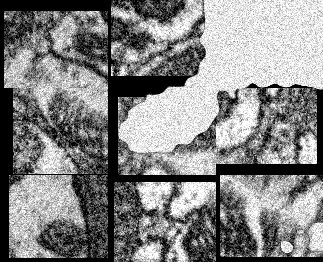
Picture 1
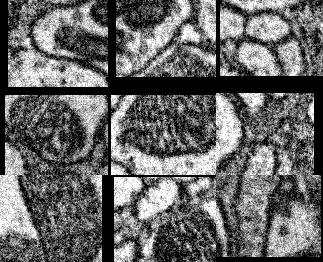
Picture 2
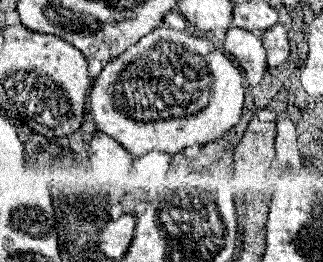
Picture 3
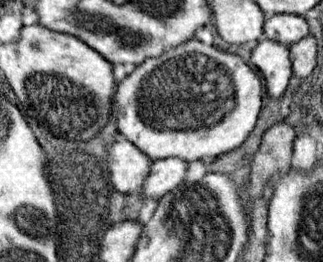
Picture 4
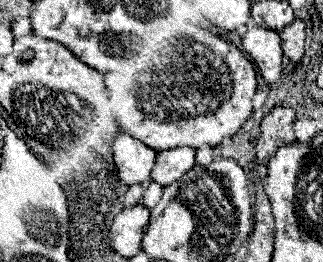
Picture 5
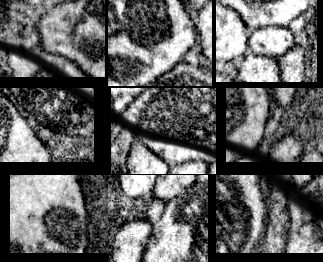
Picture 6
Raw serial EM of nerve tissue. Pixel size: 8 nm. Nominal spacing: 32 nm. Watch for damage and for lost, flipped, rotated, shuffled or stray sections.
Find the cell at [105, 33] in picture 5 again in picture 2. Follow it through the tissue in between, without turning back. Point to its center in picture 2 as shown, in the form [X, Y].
[124, 24]

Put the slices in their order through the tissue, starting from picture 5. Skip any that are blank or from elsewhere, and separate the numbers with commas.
5, 6, 4, 1, 3, 2

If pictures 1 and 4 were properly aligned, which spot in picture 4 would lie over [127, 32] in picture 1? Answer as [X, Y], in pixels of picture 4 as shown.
[119, 30]

